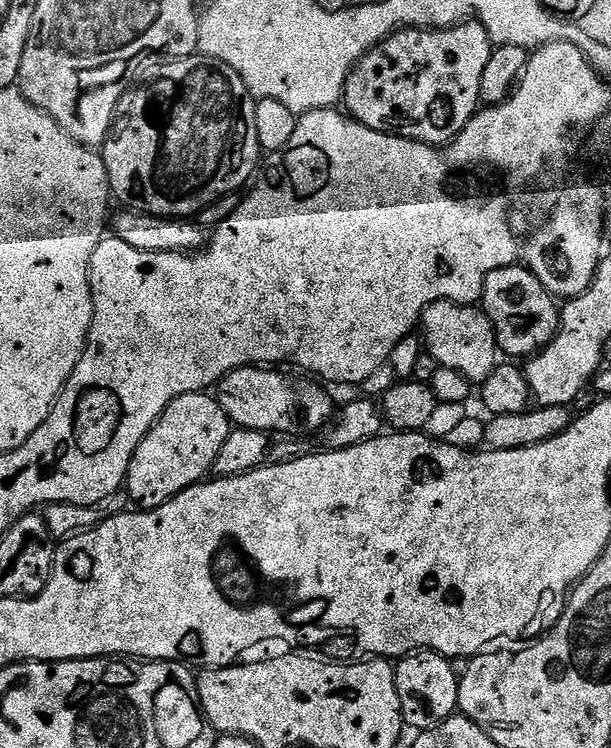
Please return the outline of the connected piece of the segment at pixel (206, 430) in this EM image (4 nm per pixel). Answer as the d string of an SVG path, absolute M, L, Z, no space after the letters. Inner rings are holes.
M207 391L182 394L182 398L174 398L170 406L158 418L158 422L142 438L138 450L134 450L134 458L130 462L130 470L126 481L126 493L129 501L137 509L147 510L162 506L172 500L180 492L201 483L212 472L214 462L222 450L230 431L230 421L224 413L223 406L215 395Z

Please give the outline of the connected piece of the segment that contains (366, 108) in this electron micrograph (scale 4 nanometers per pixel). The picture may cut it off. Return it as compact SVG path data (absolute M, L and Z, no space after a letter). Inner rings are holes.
M475 18L453 28L401 28L372 47L346 78L343 107L347 115L370 130L405 136L433 146L452 143L481 107L482 70L490 62L494 45L488 31Z

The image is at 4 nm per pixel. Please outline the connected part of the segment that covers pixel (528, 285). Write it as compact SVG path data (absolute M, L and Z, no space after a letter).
M523 266L499 268L488 273L488 277L484 283L482 310L487 314L494 326L497 349L503 355L505 352L508 355L505 357L508 358L516 358L512 356L524 356L523 358L535 356L541 348L545 348L547 344L551 344L552 339L556 337L556 330L560 326L560 308L557 301L554 299L552 293L546 290L546 286L542 286L542 282L538 277Z

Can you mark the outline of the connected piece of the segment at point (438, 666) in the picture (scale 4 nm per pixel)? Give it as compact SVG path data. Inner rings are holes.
M421 650L413 652L395 665L398 702L402 702L402 714L409 729L427 730L448 720L458 708L458 672L452 669L453 661L438 652Z

